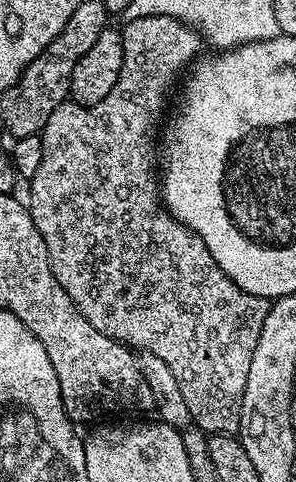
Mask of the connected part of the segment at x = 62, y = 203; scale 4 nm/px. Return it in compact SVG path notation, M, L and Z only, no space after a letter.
M142 16L123 23L122 33L124 35L124 55L122 56L122 72L118 72L118 84L110 88L110 96L93 106L80 106L77 102L65 100L50 112L50 120L46 120L43 131L40 134L42 140L42 164L38 164L38 172L27 183L28 198L26 205L30 216L34 220L34 228L42 232L42 240L46 244L46 252L50 256L50 268L62 284L66 296L70 296L72 303L80 309L82 316L98 328L106 336L115 338L118 342L123 342L137 351L144 350L148 354L153 354L157 358L164 360L170 366L171 372L178 380L178 385L182 390L186 406L189 409L191 421L205 434L236 434L240 429L240 413L242 412L242 396L246 392L246 378L250 376L250 360L254 357L254 347L258 344L258 336L262 336L262 324L266 321L269 299L259 298L234 284L222 268L210 256L210 248L202 244L194 231L178 221L178 219L168 211L167 206L162 201L162 195L157 182L158 178L158 158L152 155L152 137L156 134L156 125L160 122L160 117L164 114L164 109L168 106L168 93L172 90L172 85L193 65L194 60L201 57L200 42L201 35L197 34L191 26L185 22L174 20L170 16Z

